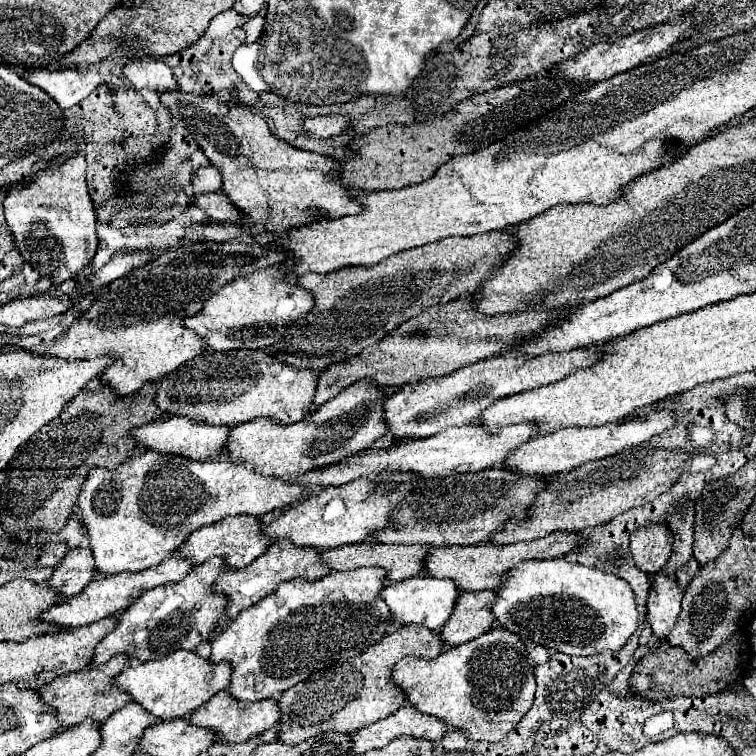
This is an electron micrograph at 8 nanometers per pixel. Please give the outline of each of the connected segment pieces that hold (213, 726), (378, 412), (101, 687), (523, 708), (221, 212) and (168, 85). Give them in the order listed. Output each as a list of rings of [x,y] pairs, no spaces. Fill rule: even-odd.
[[[227,692],[215,694],[207,704],[203,704],[199,710],[195,710],[189,716],[189,722],[193,726],[209,728],[215,732],[215,740],[221,744],[235,744],[235,742],[245,742],[253,736],[263,734],[265,730],[273,728],[279,722],[279,708],[275,700],[261,700],[261,702],[237,702],[231,700]]]
[[[355,382],[295,424],[279,426],[269,420],[237,424],[227,436],[225,456],[229,456],[231,462],[247,462],[261,474],[277,478],[303,476],[309,470],[325,468],[343,460],[345,456],[365,450],[383,436],[387,426],[383,424],[381,404],[383,398],[389,398],[391,394],[391,390],[381,390],[371,382]]]
[[[113,656],[107,664],[103,664],[99,668],[85,668],[81,672],[71,672],[71,674],[55,678],[51,684],[47,684],[47,686],[43,686],[43,690],[39,690],[39,696],[45,704],[55,708],[55,716],[57,716],[61,728],[77,726],[85,718],[93,718],[97,724],[103,724],[115,710],[123,708],[129,702],[129,696],[125,692],[119,692],[115,688],[111,690],[111,686],[113,686],[111,682],[127,666],[129,666],[127,656]]]
[[[503,628],[487,632],[461,646],[447,648],[433,660],[419,660],[411,656],[403,658],[401,662],[395,664],[391,682],[405,692],[405,700],[411,702],[419,712],[439,718],[447,726],[461,730],[469,740],[477,740],[477,742],[505,740],[507,734],[519,724],[519,720],[531,708],[535,686],[537,686],[533,668],[527,666],[527,652],[523,640],[517,634],[511,634],[509,630]]]
[[[199,194],[199,196],[193,196],[191,204],[205,210],[211,220],[213,218],[215,220],[239,220],[239,218],[243,218],[243,214],[239,210],[235,210],[235,206],[231,206],[231,202],[223,194]]]
[[[149,56],[143,58],[131,58],[123,66],[123,78],[137,90],[141,92],[143,88],[149,88],[153,92],[157,90],[177,90],[179,84],[173,78],[173,72],[167,64],[161,60],[153,60]]]

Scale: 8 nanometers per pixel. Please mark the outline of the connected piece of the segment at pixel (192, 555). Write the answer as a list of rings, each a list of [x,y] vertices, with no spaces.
[[[231,516],[231,518],[225,518],[223,522],[195,530],[195,534],[191,534],[191,538],[183,540],[183,546],[179,546],[177,554],[181,558],[187,558],[195,566],[205,562],[207,558],[223,556],[225,570],[241,570],[241,568],[247,568],[259,554],[263,554],[269,544],[271,544],[271,540],[267,536],[263,536],[261,520],[257,516]]]

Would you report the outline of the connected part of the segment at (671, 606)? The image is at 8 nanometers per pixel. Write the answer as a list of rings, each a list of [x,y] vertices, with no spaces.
[[[663,572],[653,574],[653,586],[647,598],[647,620],[659,640],[663,640],[675,626],[681,612],[681,598],[683,590],[679,588],[675,576],[667,576]]]

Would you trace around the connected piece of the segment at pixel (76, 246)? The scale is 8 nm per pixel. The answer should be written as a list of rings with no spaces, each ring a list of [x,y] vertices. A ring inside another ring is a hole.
[[[83,154],[39,170],[29,184],[13,186],[3,206],[7,226],[11,228],[11,234],[15,234],[15,246],[23,260],[29,262],[41,276],[51,276],[55,286],[63,284],[71,276],[77,276],[91,264],[97,250],[97,218],[85,184]],[[13,222],[19,224],[13,228]],[[27,228],[35,228],[35,232],[29,232]]]

